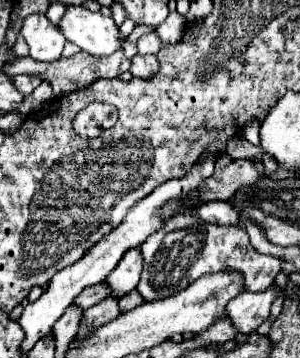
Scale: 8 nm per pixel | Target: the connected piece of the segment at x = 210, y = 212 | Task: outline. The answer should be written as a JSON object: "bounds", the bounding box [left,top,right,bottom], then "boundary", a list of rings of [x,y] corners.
{"bounds":[192,201,238,225],"boundary":[[[220,201],[202,203],[198,205],[198,209],[192,211],[192,215],[216,225],[238,225],[238,213],[232,209],[230,203],[220,203]]]}

